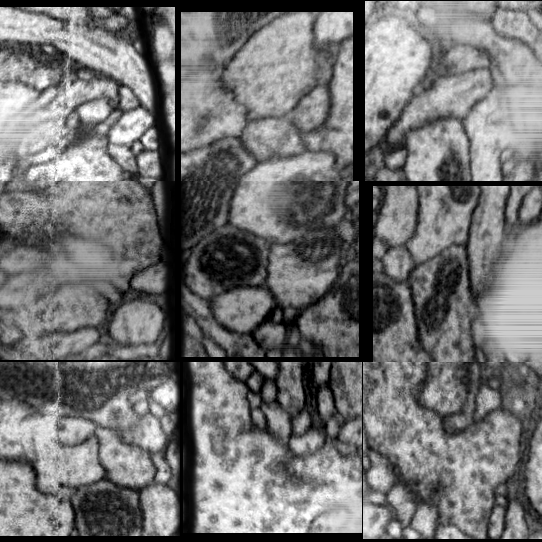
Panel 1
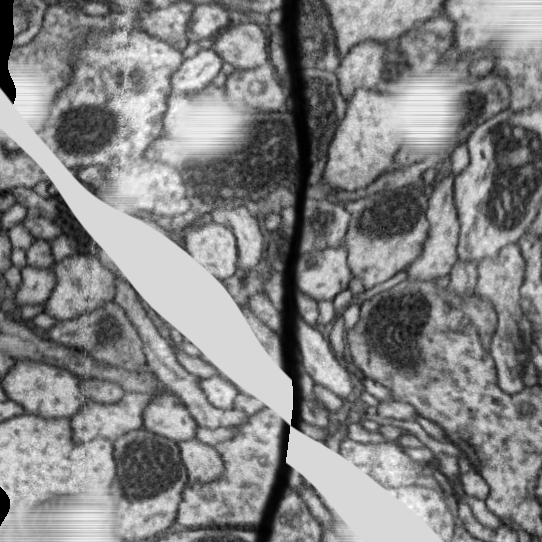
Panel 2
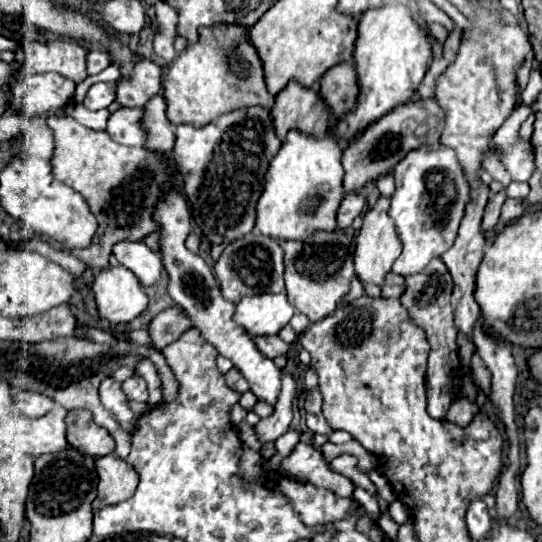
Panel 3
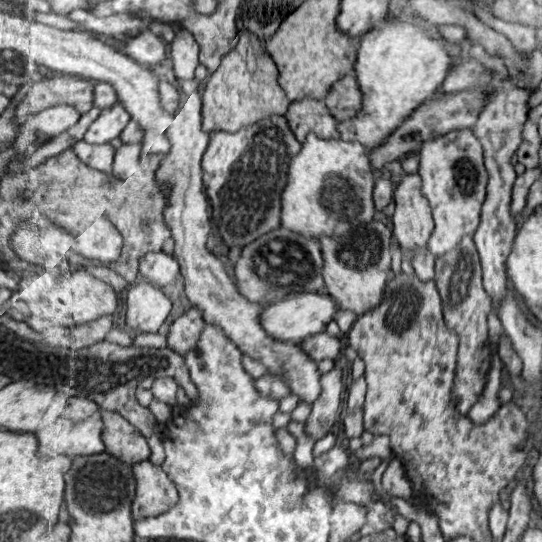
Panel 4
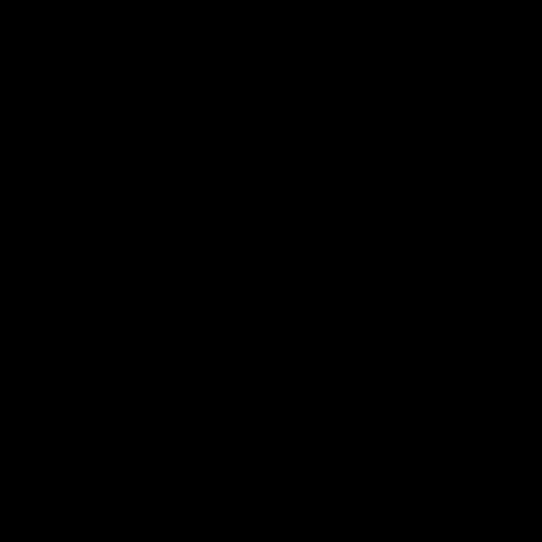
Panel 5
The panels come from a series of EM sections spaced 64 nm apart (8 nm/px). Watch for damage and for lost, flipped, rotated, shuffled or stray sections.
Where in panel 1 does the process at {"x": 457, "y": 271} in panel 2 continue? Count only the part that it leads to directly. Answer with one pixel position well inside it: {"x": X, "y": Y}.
{"x": 399, "y": 264}

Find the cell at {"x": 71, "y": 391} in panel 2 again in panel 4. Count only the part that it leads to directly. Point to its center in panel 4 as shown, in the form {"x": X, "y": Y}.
{"x": 19, "y": 406}

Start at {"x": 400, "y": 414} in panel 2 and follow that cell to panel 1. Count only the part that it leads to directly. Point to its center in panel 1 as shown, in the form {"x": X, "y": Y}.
{"x": 325, "y": 398}

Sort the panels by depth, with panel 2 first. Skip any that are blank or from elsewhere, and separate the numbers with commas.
2, 3, 4, 1

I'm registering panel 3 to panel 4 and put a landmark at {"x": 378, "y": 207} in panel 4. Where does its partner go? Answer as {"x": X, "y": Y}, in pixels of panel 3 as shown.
{"x": 344, "y": 223}

